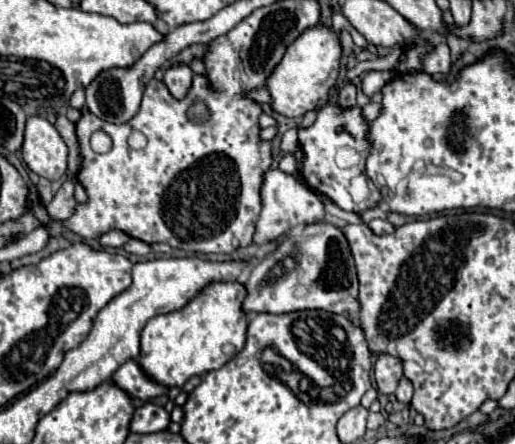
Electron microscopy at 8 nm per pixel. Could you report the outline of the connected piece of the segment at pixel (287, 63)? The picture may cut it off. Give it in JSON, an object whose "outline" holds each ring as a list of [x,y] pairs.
{"outline":[[[324,26],[308,28],[300,38],[296,38],[280,64],[272,70],[266,80],[266,90],[272,96],[272,110],[282,116],[304,116],[308,110],[322,104],[328,94],[328,88],[336,84],[340,72],[340,56],[342,46],[334,32]]]}

